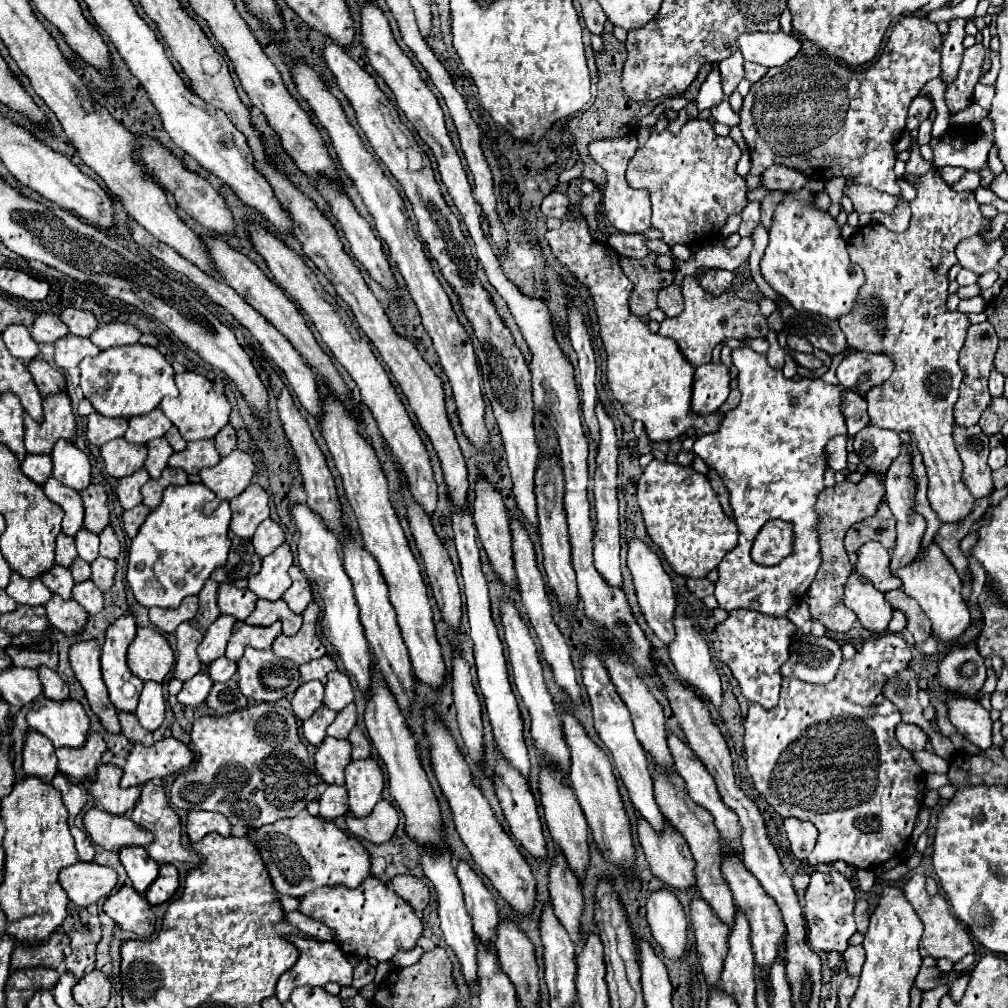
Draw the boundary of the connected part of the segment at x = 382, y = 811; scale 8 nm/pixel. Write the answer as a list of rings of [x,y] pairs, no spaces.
[[[380,800],[366,818],[346,818],[348,832],[372,844],[388,842],[398,826],[398,812],[388,800]]]

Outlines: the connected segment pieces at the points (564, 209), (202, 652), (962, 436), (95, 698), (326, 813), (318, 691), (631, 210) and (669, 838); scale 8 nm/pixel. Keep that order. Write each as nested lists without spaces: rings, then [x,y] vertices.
[[[558,190],[548,194],[542,202],[542,212],[546,218],[566,218],[570,212],[570,198]]]
[[[218,616],[218,620],[208,628],[202,644],[198,646],[198,658],[202,664],[210,664],[216,658],[224,656],[234,624],[236,624],[234,616]]]
[[[980,426],[954,428],[954,440],[964,464],[964,480],[974,498],[986,498],[994,492],[992,470],[986,464],[988,458],[988,436]]]
[[[96,640],[90,642],[78,642],[70,650],[70,664],[72,670],[82,684],[86,698],[90,702],[92,712],[98,716],[106,732],[120,734],[120,722],[118,712],[114,704],[108,698],[106,684],[100,676],[100,648]]]
[[[328,786],[326,792],[318,798],[320,816],[324,820],[334,820],[348,812],[348,792],[344,786]]]
[[[314,680],[314,682],[306,682],[298,688],[298,692],[292,698],[292,710],[300,720],[310,718],[320,706],[322,706],[322,698],[324,698],[324,686],[322,682]]]
[[[636,136],[604,138],[604,140],[594,140],[588,144],[590,158],[596,160],[606,172],[606,188],[604,188],[604,198],[602,198],[606,216],[614,228],[618,228],[620,232],[626,232],[626,234],[642,234],[644,230],[650,228],[650,194],[648,194],[648,190],[636,190],[626,182],[626,166],[628,166],[628,160],[634,156],[636,148],[638,148]]]
[[[638,812],[638,840],[644,848],[646,860],[650,864],[650,870],[656,878],[666,882],[668,886],[686,890],[694,886],[694,860],[690,854],[690,848],[682,836],[666,824],[662,832],[656,832],[646,818],[642,818]]]

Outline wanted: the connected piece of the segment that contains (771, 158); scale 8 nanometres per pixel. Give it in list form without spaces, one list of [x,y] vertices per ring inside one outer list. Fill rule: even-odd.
[[[902,16],[890,32],[882,56],[868,68],[852,68],[826,54],[798,54],[784,66],[770,68],[762,80],[752,84],[740,110],[740,130],[752,156],[752,170],[746,178],[748,188],[762,186],[760,176],[768,166],[784,164],[802,172],[806,178],[826,182],[836,176],[846,176],[852,182],[870,184],[886,194],[902,194],[898,176],[894,174],[894,144],[904,132],[910,102],[922,92],[928,80],[942,72],[938,48],[942,48],[942,36],[934,22],[926,16]]]

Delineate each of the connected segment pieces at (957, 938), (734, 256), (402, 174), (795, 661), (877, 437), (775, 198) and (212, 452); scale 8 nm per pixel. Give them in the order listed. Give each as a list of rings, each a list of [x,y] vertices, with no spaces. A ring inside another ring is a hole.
[[[914,874],[908,884],[904,886],[904,896],[906,900],[914,906],[918,918],[924,922],[924,934],[920,938],[920,954],[922,956],[934,956],[934,958],[948,958],[952,962],[958,962],[962,956],[974,952],[972,940],[966,934],[964,926],[952,916],[950,906],[944,896],[940,894],[928,894],[926,892],[926,876],[924,874]]]
[[[742,238],[740,244],[734,248],[726,248],[722,240],[704,242],[700,250],[696,250],[688,260],[674,260],[674,270],[680,270],[684,276],[694,276],[700,272],[706,272],[710,268],[718,270],[736,270],[742,262],[748,260],[753,242],[750,238]]]
[[[330,42],[326,44],[324,58],[326,58],[328,68],[334,72],[340,90],[344,92],[350,106],[354,108],[356,122],[362,128],[362,132],[366,134],[376,156],[384,162],[388,172],[404,188],[404,194],[410,200],[416,222],[418,222],[418,232],[420,232],[422,240],[428,244],[430,256],[438,262],[442,276],[452,286],[454,294],[460,300],[462,312],[466,314],[468,322],[474,328],[476,340],[482,346],[482,348],[476,348],[476,356],[478,356],[478,364],[480,364],[480,370],[484,376],[484,390],[486,390],[486,396],[492,404],[492,410],[494,410],[494,416],[496,416],[496,422],[500,426],[502,440],[504,440],[506,458],[508,458],[508,466],[510,466],[510,474],[512,474],[512,482],[514,482],[512,492],[516,496],[518,508],[528,518],[528,522],[532,526],[538,526],[536,498],[534,498],[534,470],[536,470],[540,450],[538,450],[534,420],[532,420],[534,418],[534,404],[532,404],[528,364],[526,364],[522,352],[518,350],[518,346],[516,346],[510,330],[506,328],[504,320],[500,318],[496,306],[492,304],[488,290],[482,286],[480,280],[476,280],[478,262],[472,256],[472,248],[460,230],[460,222],[458,222],[456,214],[452,214],[452,210],[448,208],[448,204],[442,198],[440,186],[438,186],[434,172],[432,172],[430,158],[416,144],[414,134],[400,122],[396,108],[390,104],[386,94],[376,86],[374,78],[366,70],[362,70],[346,52],[342,52],[342,48],[338,48],[336,44],[330,44]]]
[[[796,630],[790,642],[790,658],[784,662],[782,676],[800,678],[812,684],[828,684],[842,662],[840,644],[828,636],[814,636]]]
[[[866,426],[854,436],[854,450],[874,474],[884,474],[900,454],[902,440],[894,430]]]
[[[774,190],[774,192],[770,192],[770,194],[760,202],[760,204],[762,204],[762,224],[764,224],[766,228],[770,228],[774,208],[776,208],[778,202],[782,202],[782,196],[784,196],[782,190]]]
[[[198,440],[188,442],[186,450],[174,452],[168,460],[168,466],[182,468],[186,474],[198,474],[202,468],[216,466],[220,462],[220,456],[214,448],[214,440]]]

